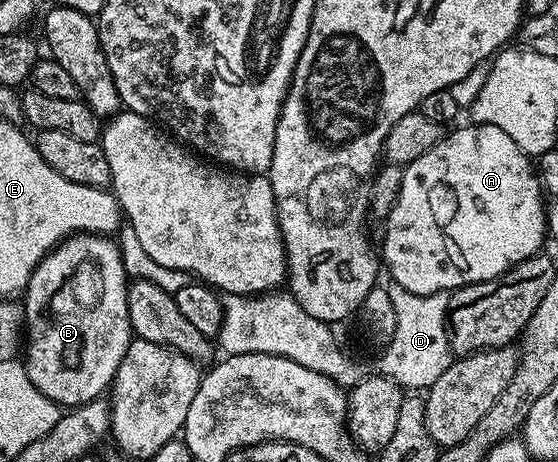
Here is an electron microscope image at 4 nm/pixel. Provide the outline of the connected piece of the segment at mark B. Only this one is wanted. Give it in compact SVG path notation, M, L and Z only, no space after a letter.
M73 234L40 261L28 281L22 302L26 323L26 353L22 365L34 388L61 408L75 408L97 401L103 395L100 393L111 387L118 364L122 364L122 356L126 356L126 348L134 337L128 311L130 275L124 268L124 255L119 245L112 241L103 234Z

